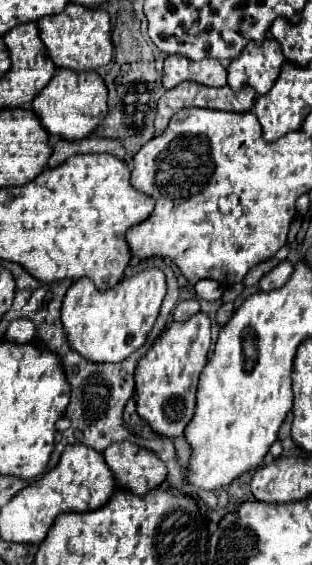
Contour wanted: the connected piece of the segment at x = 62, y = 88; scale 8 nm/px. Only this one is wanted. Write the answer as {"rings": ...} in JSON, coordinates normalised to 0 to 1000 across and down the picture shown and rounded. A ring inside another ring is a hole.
{"rings":[[[186,120],[160,149],[103,177],[103,195],[160,237],[212,248],[256,248],[295,237],[333,212],[346,198],[340,173],[340,149],[314,127],[224,127],[224,120]]]}

